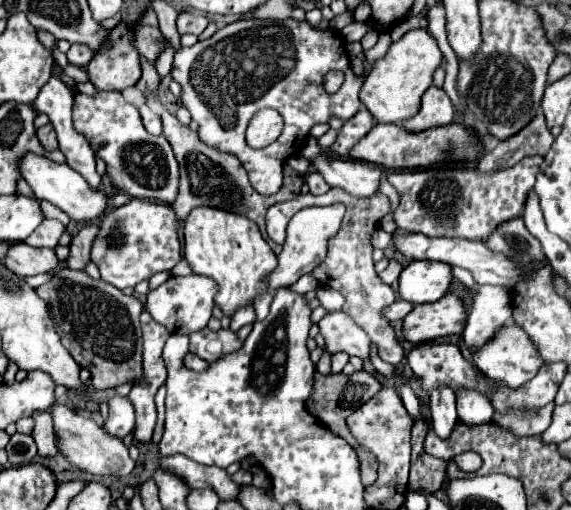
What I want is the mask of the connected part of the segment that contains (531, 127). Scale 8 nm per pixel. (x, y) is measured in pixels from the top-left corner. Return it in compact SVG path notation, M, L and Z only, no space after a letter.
M540 112L524 130L520 130L516 136L498 142L490 152L484 154L484 158L476 164L480 172L492 172L498 168L510 168L518 164L522 158L540 154L544 156L554 142L554 136L546 128L544 114Z

